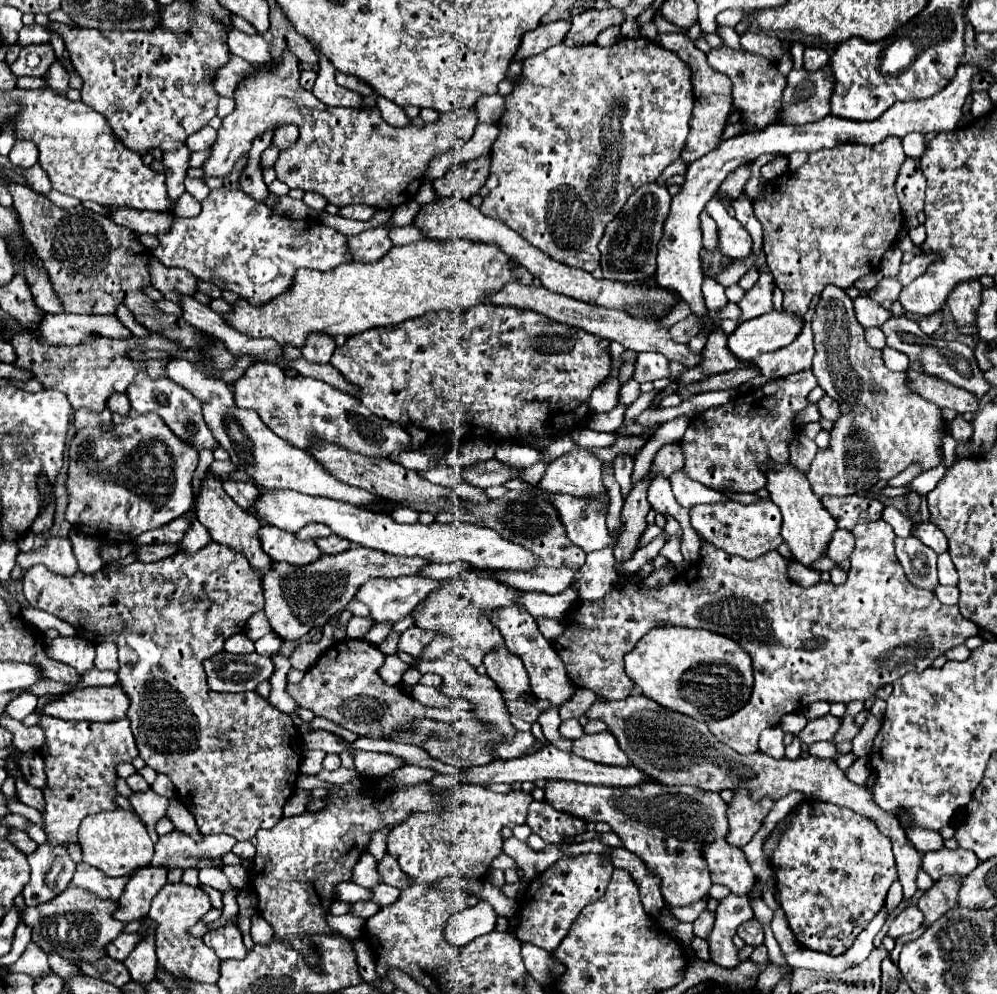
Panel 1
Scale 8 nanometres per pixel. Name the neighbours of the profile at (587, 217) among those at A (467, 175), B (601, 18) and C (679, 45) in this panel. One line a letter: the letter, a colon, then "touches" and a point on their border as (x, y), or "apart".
A: touches (490, 163)
B: touches (578, 45)
C: touches (691, 85)

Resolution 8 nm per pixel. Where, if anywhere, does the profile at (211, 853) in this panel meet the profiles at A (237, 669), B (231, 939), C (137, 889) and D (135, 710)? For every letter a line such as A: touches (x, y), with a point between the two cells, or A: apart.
A: apart
B: apart
C: touches (157, 867)
D: touches (223, 833)

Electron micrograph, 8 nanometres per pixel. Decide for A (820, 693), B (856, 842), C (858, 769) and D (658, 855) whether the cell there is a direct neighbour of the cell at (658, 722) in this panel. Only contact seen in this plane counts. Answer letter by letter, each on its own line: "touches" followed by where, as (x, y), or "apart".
A: touches (727, 744)
B: touches (864, 816)
C: touches (852, 781)
D: touches (685, 785)

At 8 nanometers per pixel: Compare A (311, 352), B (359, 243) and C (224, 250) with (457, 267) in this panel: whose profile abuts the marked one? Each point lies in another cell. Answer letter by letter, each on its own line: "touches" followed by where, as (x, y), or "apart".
A: touches (317, 332)
B: touches (375, 260)
C: touches (293, 282)

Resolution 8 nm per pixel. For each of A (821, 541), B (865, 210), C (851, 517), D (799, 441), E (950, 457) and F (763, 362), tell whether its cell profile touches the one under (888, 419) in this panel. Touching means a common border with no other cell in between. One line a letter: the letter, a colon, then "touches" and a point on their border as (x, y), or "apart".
A: touches (812, 488)
B: touches (836, 286)
C: touches (843, 495)
D: touches (812, 460)
E: touches (943, 444)
F: touches (812, 330)

